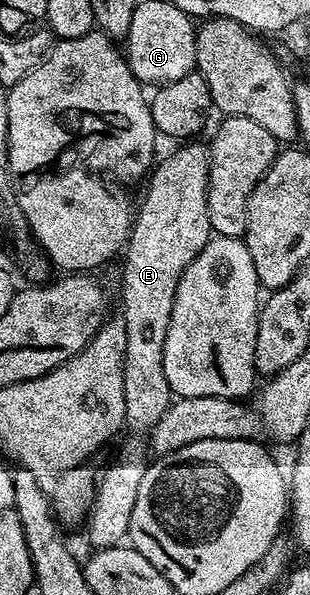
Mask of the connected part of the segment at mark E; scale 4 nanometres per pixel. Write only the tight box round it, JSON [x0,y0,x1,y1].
[120,142,212,433]

